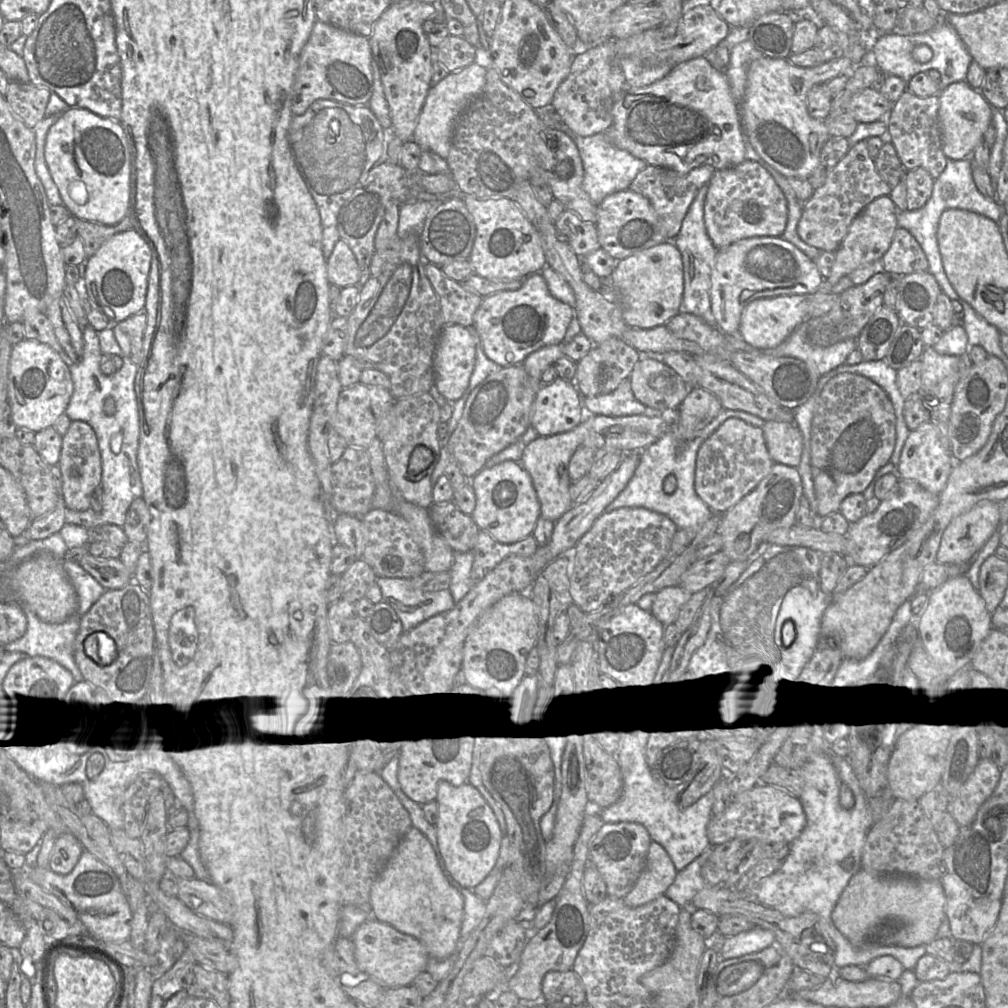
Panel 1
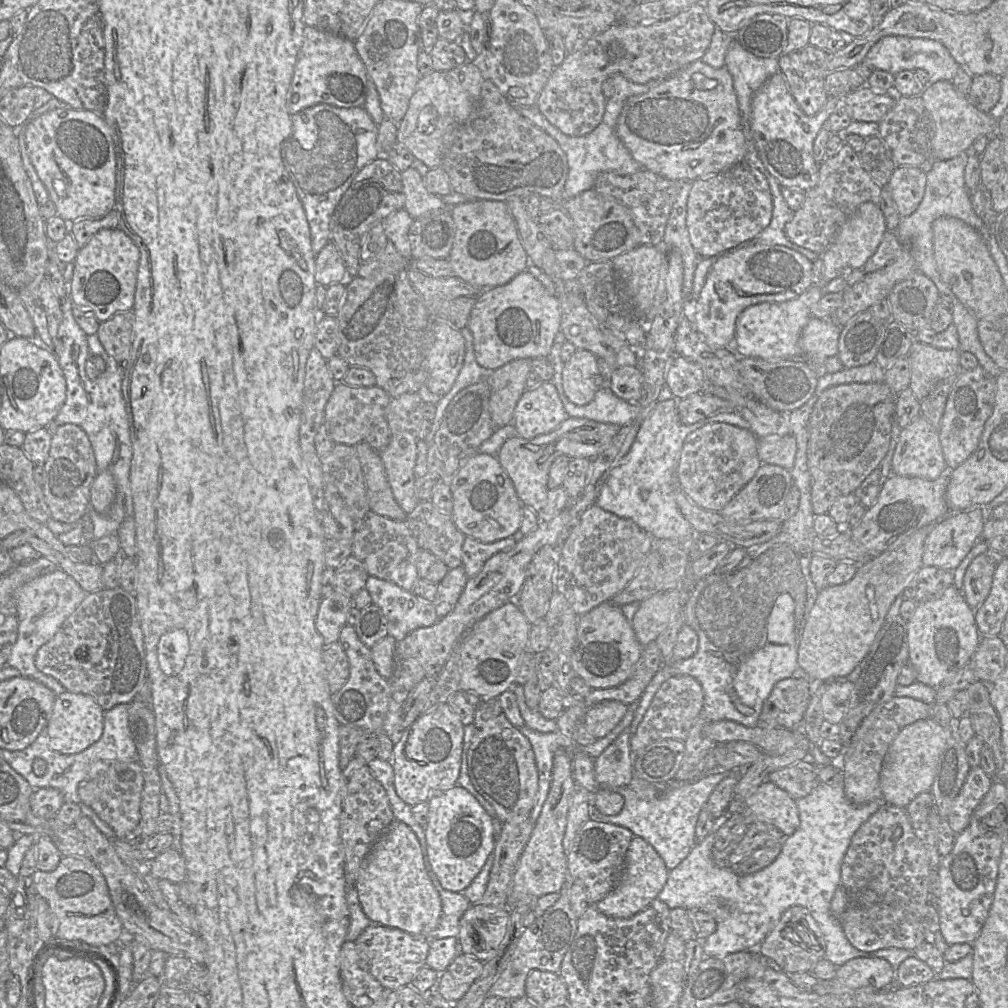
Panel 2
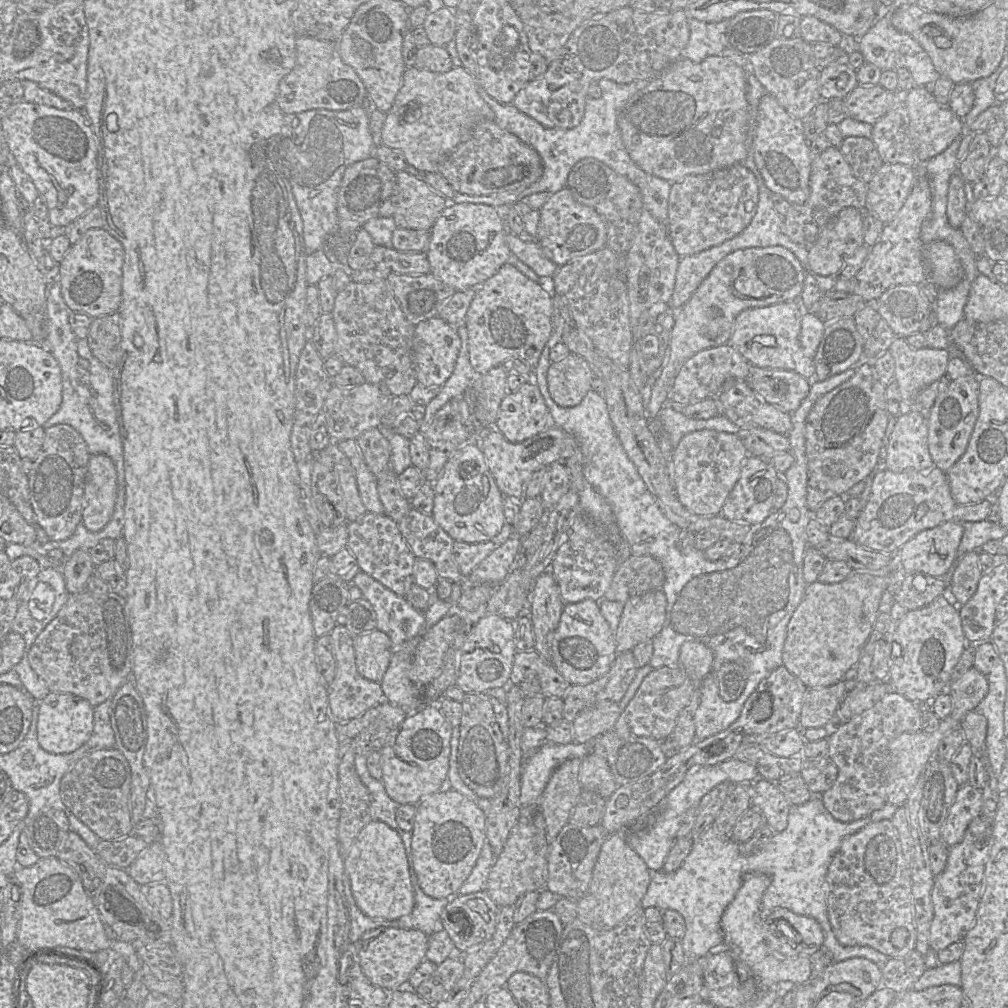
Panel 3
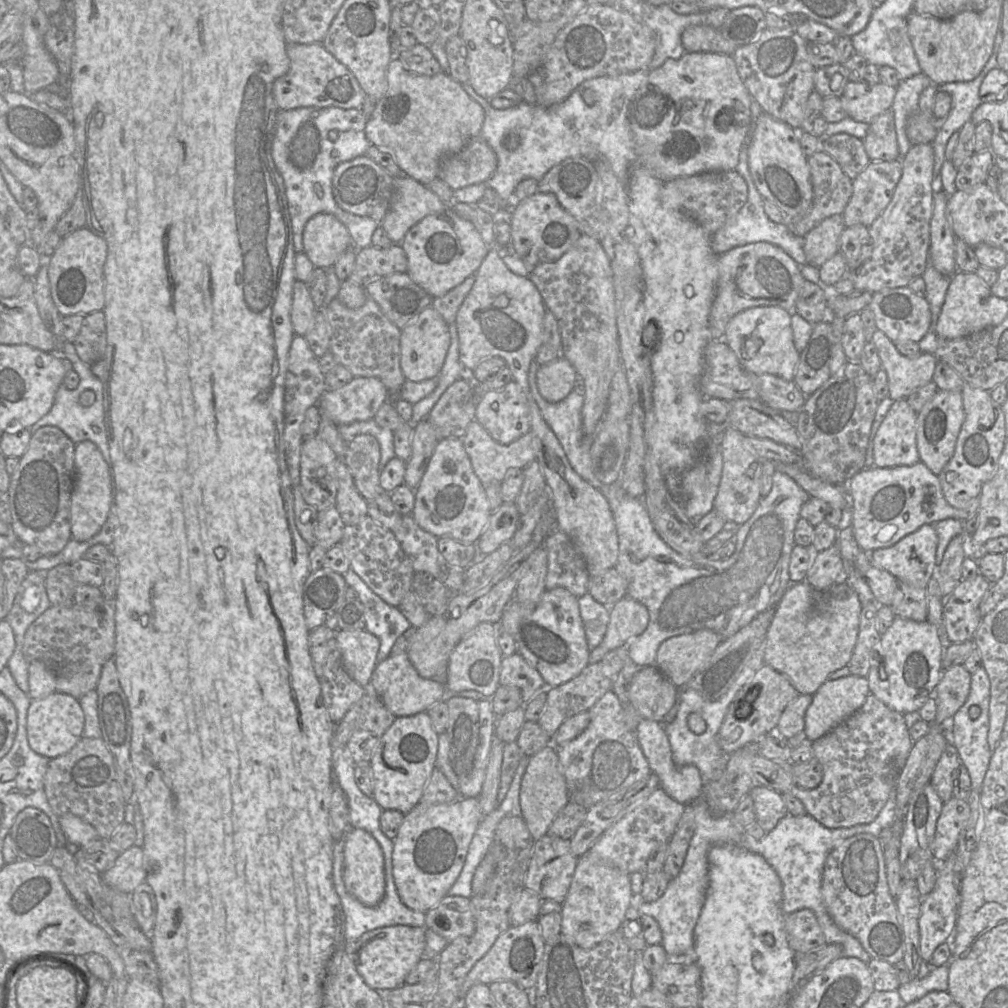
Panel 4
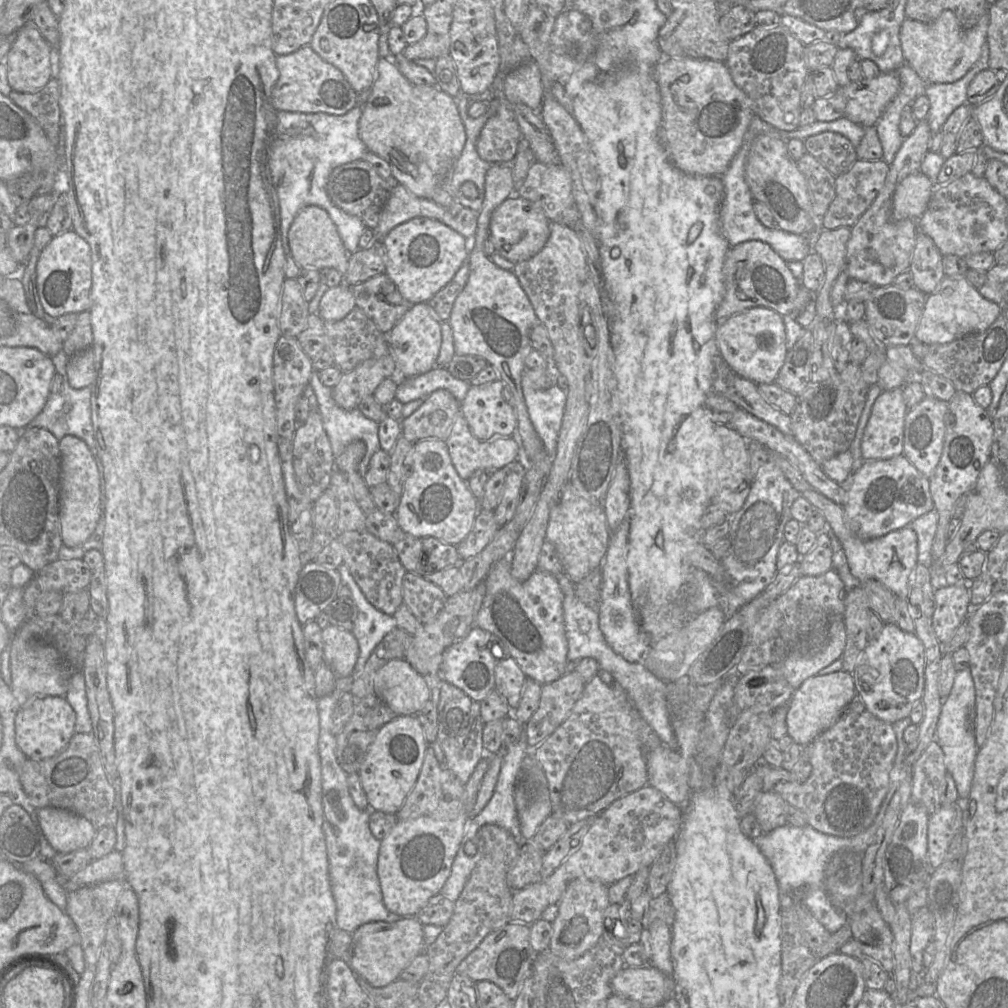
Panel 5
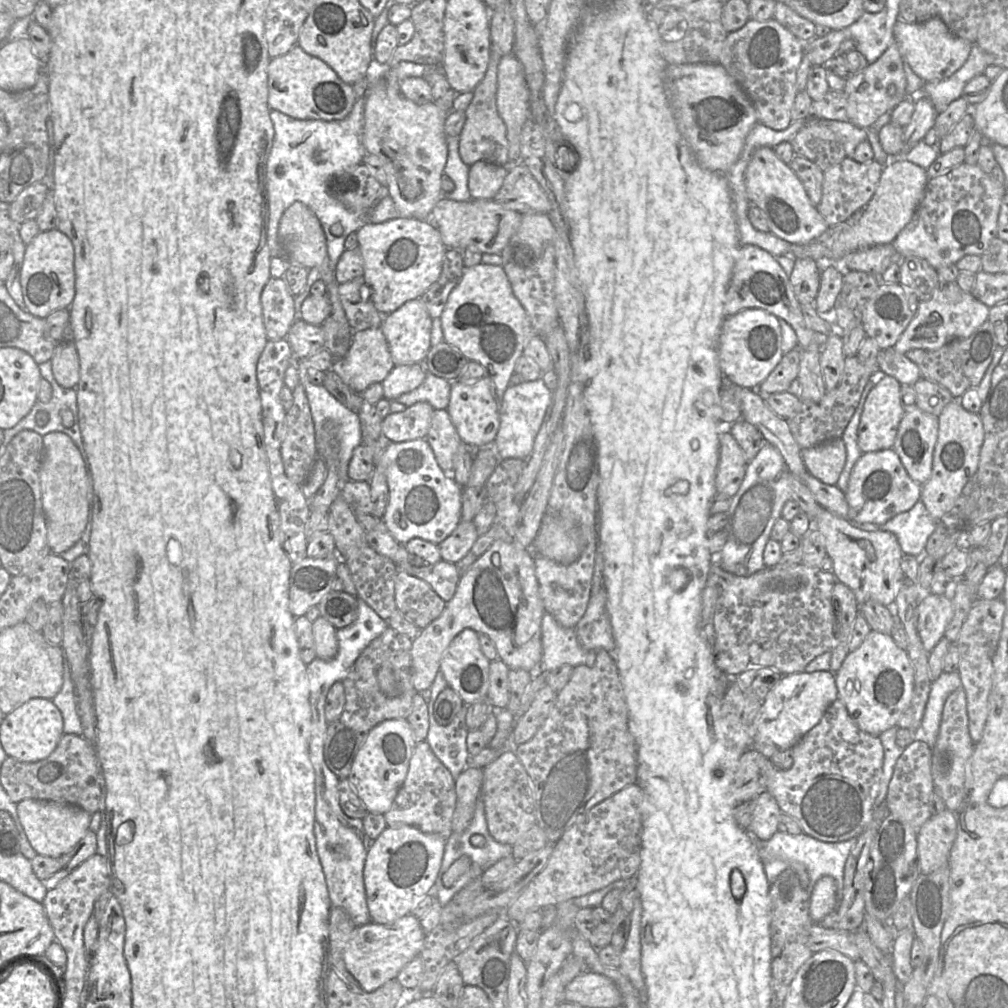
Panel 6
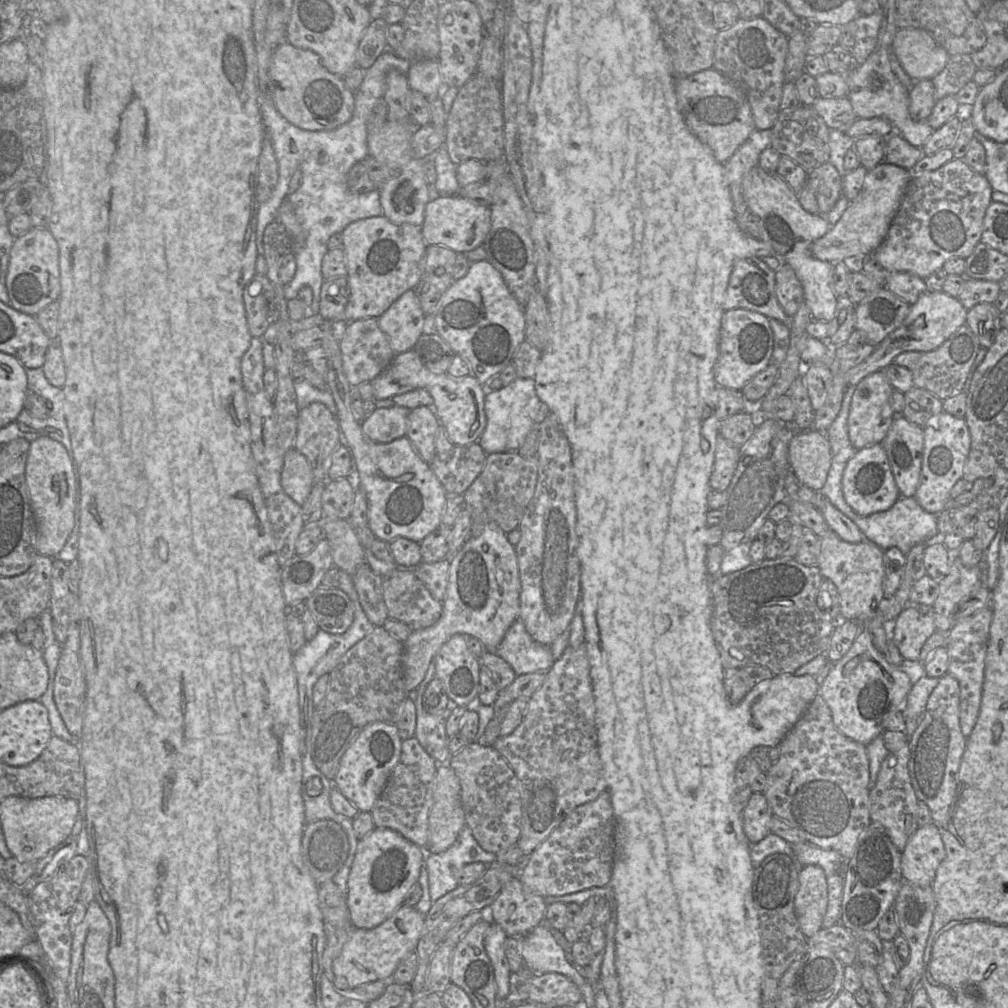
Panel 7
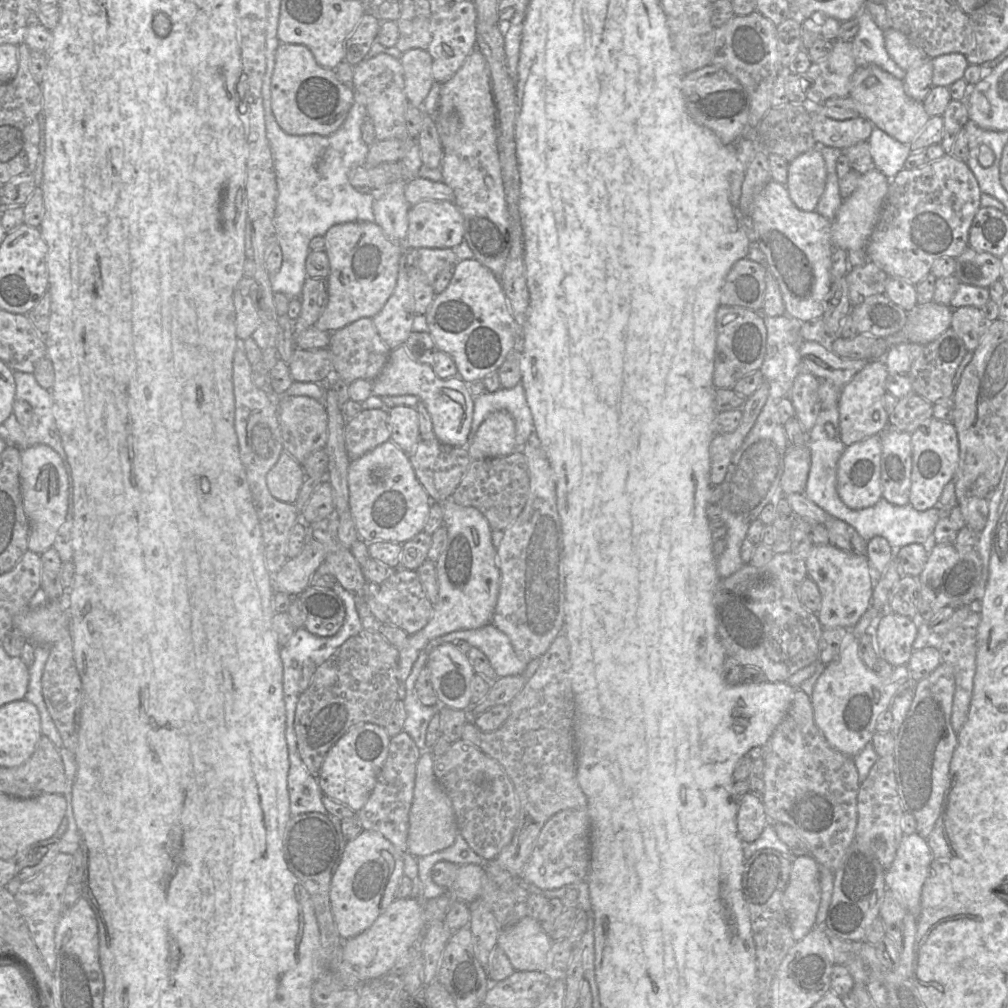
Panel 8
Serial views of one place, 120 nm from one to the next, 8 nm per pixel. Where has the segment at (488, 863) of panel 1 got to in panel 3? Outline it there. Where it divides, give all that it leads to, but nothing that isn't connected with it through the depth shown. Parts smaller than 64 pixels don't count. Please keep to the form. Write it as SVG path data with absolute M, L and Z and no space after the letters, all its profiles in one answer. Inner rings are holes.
M443 789L416 805L411 835L410 868L419 887L435 899L452 897L471 873L487 839L486 814L469 797Z

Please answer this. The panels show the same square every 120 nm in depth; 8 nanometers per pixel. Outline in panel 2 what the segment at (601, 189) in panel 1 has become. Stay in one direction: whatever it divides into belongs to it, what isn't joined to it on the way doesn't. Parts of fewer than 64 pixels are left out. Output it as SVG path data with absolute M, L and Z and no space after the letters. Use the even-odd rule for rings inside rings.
M606 100L605 112L600 124L583 136L569 136L552 125L535 106L515 105L518 112L557 141L568 162L568 177L564 187L564 200L577 196L593 188L597 176L602 172L615 172L623 175L638 173L642 167L630 155L616 134L616 123L626 100Z

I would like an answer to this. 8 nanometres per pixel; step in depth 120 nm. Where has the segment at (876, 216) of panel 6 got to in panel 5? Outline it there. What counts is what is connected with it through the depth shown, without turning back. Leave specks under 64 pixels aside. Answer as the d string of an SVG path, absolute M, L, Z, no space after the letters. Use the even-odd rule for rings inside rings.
M922 172L908 175L893 194L894 220L918 220L927 209L935 183Z

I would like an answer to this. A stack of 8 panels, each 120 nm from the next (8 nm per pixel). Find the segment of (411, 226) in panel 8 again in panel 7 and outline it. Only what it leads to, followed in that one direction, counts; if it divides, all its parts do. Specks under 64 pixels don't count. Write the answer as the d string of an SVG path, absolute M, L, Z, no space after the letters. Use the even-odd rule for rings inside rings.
M439 196L427 203L421 229L428 246L444 246L458 254L481 247L490 225L489 207L459 196Z

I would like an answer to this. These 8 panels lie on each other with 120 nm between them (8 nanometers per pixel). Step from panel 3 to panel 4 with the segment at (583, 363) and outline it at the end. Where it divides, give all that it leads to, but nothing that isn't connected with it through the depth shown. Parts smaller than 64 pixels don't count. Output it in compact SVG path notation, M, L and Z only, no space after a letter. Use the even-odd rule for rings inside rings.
M564 357L540 366L536 379L540 394L549 402L562 401L579 384L577 371Z

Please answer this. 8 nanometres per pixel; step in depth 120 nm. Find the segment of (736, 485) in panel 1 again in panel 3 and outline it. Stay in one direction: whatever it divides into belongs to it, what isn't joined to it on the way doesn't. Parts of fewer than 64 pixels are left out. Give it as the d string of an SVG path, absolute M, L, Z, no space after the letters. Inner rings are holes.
M704 429L684 435L673 447L669 461L669 473L679 501L694 514L719 515L740 477L742 462L748 455L737 434Z

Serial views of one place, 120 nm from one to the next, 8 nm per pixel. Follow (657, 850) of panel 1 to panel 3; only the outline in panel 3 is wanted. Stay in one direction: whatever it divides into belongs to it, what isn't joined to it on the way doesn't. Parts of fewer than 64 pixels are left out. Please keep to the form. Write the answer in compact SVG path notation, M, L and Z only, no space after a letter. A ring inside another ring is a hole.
M609 835L599 852L588 891L577 901L577 917L595 928L609 929L624 923L641 908L651 879L651 871L624 835Z

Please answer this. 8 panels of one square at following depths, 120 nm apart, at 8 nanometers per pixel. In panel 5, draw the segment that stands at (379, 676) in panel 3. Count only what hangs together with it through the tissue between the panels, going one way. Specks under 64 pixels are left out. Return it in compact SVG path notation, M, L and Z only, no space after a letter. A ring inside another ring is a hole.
M328 625L322 629L324 660L337 677L351 676L359 656L359 644L351 630Z

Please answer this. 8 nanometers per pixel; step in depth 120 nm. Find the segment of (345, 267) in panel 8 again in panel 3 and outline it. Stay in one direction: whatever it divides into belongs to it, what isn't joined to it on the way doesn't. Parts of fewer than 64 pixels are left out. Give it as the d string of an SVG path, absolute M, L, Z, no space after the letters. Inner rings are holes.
M451 204L442 211L430 229L431 237L425 251L430 264L430 274L453 290L465 290L477 284L484 284L509 261L512 256L505 240L505 222L498 215L494 206L484 204Z

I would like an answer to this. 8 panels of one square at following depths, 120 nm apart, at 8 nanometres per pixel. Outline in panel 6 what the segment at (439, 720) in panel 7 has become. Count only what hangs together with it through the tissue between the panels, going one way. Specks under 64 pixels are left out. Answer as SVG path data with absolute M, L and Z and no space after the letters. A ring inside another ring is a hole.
M433 702L428 704L429 729L425 741L454 778L469 767L468 760L471 757L466 744L470 731L465 722L467 709L468 705L463 706L455 719L443 726L433 716Z

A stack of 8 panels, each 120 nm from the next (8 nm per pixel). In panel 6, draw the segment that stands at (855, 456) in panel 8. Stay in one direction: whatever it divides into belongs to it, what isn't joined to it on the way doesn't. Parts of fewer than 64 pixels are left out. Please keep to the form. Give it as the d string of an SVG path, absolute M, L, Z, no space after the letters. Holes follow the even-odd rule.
M892 448L863 453L851 471L845 492L849 519L856 525L881 526L897 514L910 510L920 500L921 490L922 485L909 476Z

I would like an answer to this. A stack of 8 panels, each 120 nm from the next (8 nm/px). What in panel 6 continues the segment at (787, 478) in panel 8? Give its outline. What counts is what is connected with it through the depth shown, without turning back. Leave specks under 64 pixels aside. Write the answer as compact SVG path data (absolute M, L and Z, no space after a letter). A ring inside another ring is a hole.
M841 438L801 449L801 458L807 472L829 485L836 485L846 457L846 446Z

